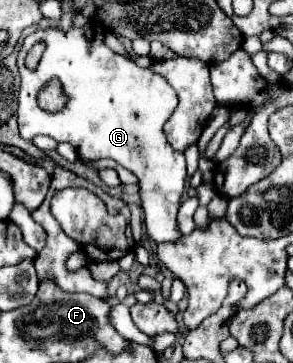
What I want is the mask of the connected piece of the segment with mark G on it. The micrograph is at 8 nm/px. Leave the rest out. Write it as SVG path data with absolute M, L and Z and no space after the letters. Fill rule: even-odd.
M91 21L84 27L73 27L67 32L59 29L37 29L25 37L17 57L21 73L19 89L19 131L23 139L35 135L49 135L57 141L67 141L77 149L81 161L113 159L139 177L141 207L145 211L147 235L157 241L177 241L177 209L185 187L185 157L171 149L165 139L163 125L171 117L177 105L177 95L161 75L151 69L141 69L131 59L113 53L105 41L105 27L99 21ZM43 41L45 51L37 69L25 67L29 49ZM51 79L63 83L63 91L69 103L59 113L43 111L37 103L37 85L45 87Z

